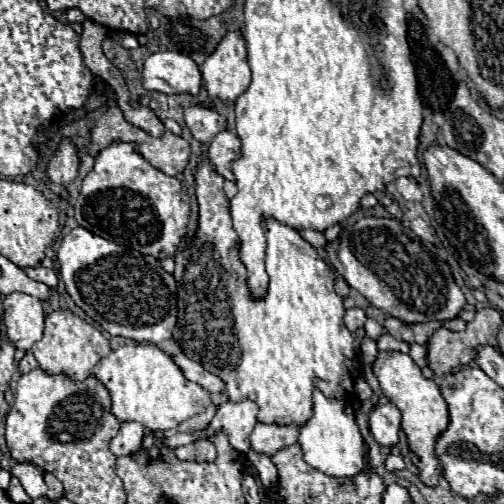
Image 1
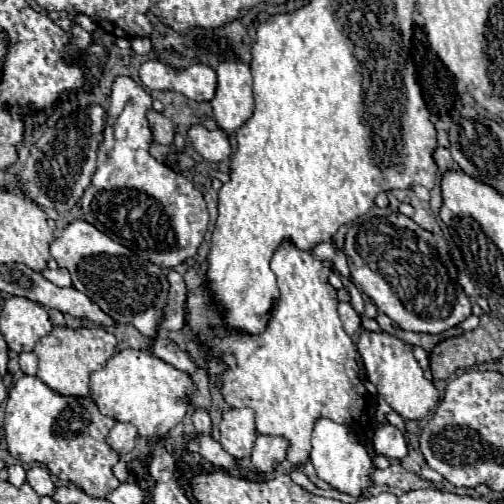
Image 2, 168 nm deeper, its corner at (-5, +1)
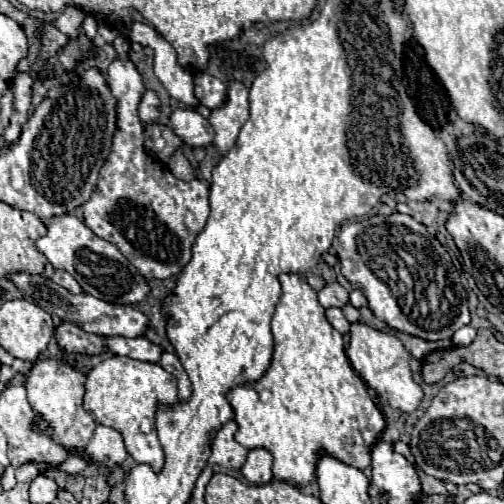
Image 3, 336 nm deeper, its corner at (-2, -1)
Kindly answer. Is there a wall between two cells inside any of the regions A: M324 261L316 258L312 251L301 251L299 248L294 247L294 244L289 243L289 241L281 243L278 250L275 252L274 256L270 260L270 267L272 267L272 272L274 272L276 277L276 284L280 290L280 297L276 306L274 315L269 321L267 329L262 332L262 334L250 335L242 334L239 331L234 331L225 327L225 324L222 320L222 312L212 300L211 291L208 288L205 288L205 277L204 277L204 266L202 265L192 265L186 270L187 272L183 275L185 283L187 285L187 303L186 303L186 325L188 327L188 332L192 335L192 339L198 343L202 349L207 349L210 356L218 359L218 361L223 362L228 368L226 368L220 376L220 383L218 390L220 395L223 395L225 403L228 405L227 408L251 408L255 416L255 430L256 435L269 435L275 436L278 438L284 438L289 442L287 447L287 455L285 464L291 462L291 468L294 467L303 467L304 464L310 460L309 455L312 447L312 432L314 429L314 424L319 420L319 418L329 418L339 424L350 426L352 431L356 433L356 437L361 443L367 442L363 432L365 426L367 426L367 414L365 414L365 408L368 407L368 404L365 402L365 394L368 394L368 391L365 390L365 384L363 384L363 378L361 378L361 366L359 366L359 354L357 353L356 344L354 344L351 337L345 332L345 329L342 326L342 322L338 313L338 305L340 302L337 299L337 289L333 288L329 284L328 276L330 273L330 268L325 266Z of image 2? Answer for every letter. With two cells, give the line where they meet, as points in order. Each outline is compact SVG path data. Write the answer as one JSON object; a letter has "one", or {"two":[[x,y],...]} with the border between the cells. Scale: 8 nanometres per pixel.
{"A":"one"}

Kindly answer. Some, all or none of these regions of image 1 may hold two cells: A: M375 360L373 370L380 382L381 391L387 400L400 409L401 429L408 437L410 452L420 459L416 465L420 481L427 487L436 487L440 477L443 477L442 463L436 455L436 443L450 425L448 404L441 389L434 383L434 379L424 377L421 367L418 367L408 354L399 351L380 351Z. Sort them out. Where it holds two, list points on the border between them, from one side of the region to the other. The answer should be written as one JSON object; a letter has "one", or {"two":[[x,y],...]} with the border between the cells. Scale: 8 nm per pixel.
{"A":"one"}

